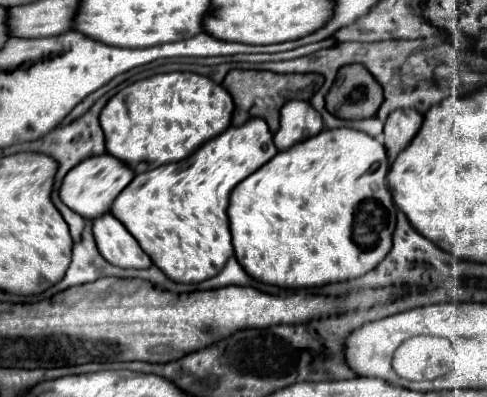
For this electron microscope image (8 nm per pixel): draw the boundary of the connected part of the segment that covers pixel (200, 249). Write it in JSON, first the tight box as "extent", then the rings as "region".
{"extent":[112,117,278,283],"region":[[[252,117],[246,125],[228,127],[218,137],[206,141],[196,153],[180,163],[168,163],[156,167],[152,171],[140,173],[130,181],[130,185],[116,197],[112,205],[112,215],[134,235],[140,247],[150,255],[152,263],[160,267],[170,279],[180,283],[200,283],[218,275],[232,255],[232,241],[228,229],[228,197],[236,183],[254,173],[266,161],[270,161],[278,153],[272,133],[260,117]]]}

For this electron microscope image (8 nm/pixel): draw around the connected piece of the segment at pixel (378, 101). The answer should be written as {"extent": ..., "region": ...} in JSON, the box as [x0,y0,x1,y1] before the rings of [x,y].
{"extent":[326,65,382,119],"region":[[[344,65],[330,93],[326,95],[326,109],[342,119],[366,119],[376,115],[382,105],[382,87],[364,65]]]}

